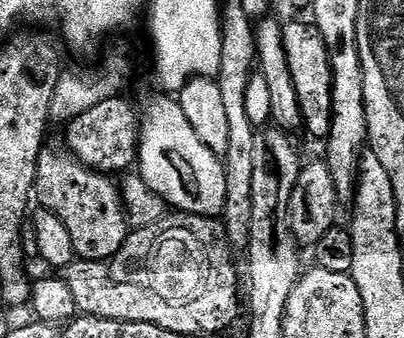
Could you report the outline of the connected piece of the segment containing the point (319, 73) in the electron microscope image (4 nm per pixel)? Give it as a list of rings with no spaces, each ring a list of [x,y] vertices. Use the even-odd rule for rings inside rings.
[[[301,20],[288,21],[283,30],[283,46],[291,82],[295,82],[295,94],[299,94],[301,123],[304,131],[309,131],[315,139],[328,141],[333,125],[333,71],[331,54],[323,34],[319,34],[316,23],[304,24]]]

